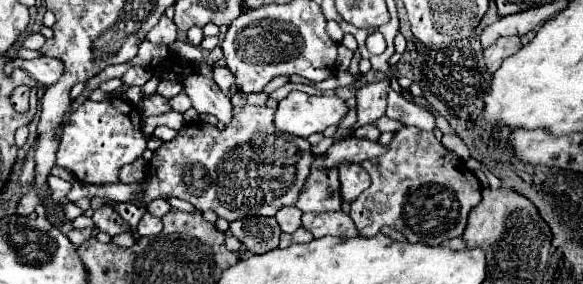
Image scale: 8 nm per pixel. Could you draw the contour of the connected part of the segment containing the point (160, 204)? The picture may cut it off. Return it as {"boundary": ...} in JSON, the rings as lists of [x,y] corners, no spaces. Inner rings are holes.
{"boundary":[[[161,198],[161,200],[153,200],[153,204],[149,204],[147,210],[149,210],[153,216],[159,216],[159,218],[161,218],[161,216],[165,216],[165,214],[171,210],[171,204]]]}

